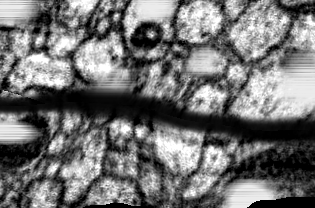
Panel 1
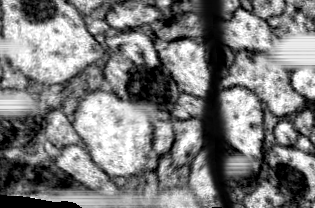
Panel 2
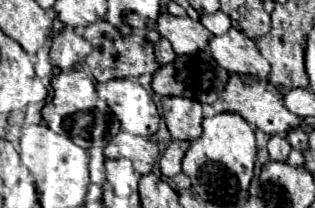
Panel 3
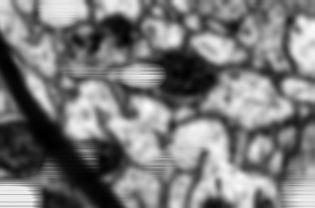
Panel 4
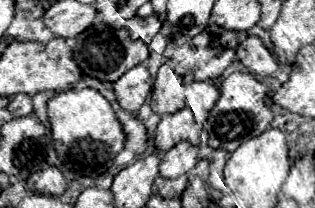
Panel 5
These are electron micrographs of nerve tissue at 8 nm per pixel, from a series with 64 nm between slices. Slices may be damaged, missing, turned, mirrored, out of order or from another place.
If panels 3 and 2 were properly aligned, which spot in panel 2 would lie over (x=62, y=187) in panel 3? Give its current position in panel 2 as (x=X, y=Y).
(x=120, y=154)

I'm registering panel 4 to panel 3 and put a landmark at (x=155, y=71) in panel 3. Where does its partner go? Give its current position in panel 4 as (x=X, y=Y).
(x=123, y=64)

